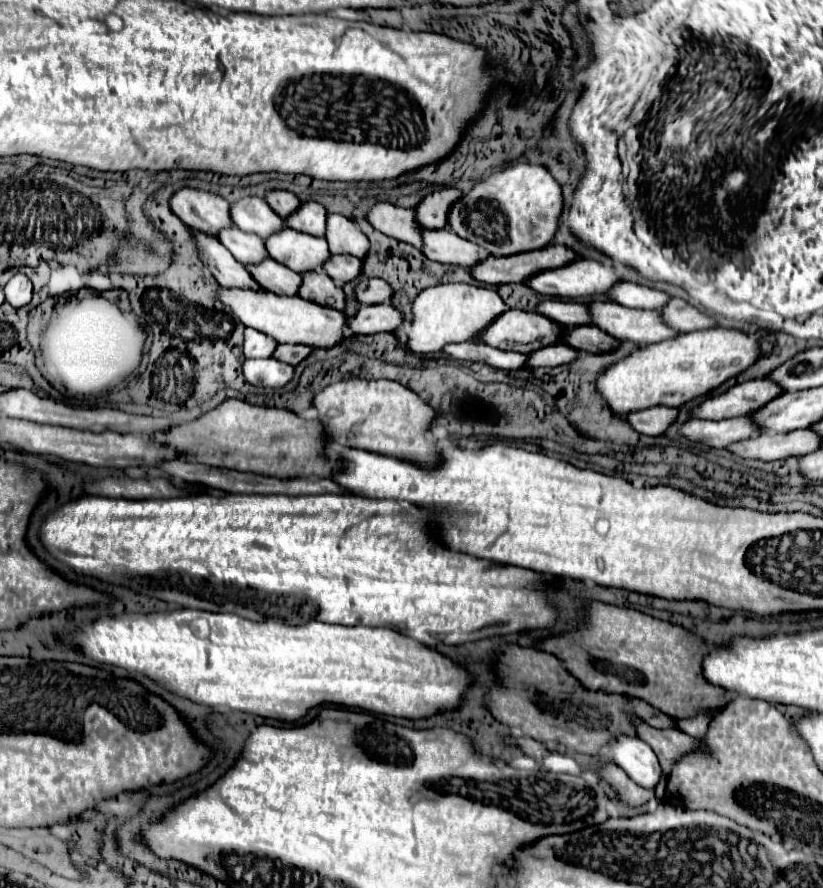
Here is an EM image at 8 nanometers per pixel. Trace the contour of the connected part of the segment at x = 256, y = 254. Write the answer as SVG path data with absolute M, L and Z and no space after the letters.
M235 226L223 228L223 232L219 232L219 242L241 264L257 264L263 258L267 258L267 250L265 250L263 238L253 236L251 232L243 232L243 230L235 228Z

